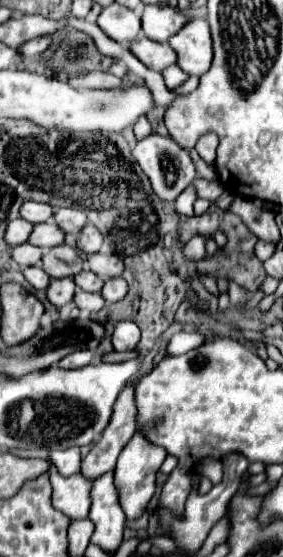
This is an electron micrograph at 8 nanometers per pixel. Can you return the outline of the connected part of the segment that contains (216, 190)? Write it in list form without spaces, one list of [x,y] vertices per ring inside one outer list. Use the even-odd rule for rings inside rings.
[[[201,178],[201,180],[195,180],[193,184],[195,184],[195,188],[197,188],[199,198],[215,200],[215,198],[219,198],[219,196],[221,196],[221,192],[223,192],[223,186],[221,186],[221,182],[219,182],[219,180],[209,182],[209,180],[203,180],[203,178]]]

